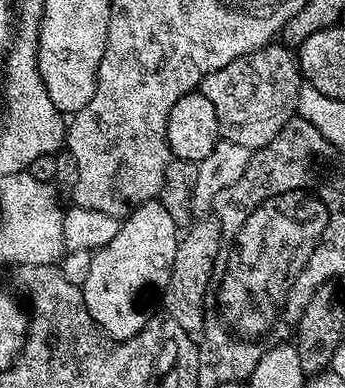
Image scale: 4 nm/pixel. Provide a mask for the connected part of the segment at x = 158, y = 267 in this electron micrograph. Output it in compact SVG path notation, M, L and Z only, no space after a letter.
M158 200L142 204L121 221L118 236L110 240L101 250L95 251L90 260L90 276L83 284L84 303L96 325L114 339L132 338L149 325L148 309L152 306L152 297L159 295L170 280L170 268L174 268L178 228L170 220L170 212Z

